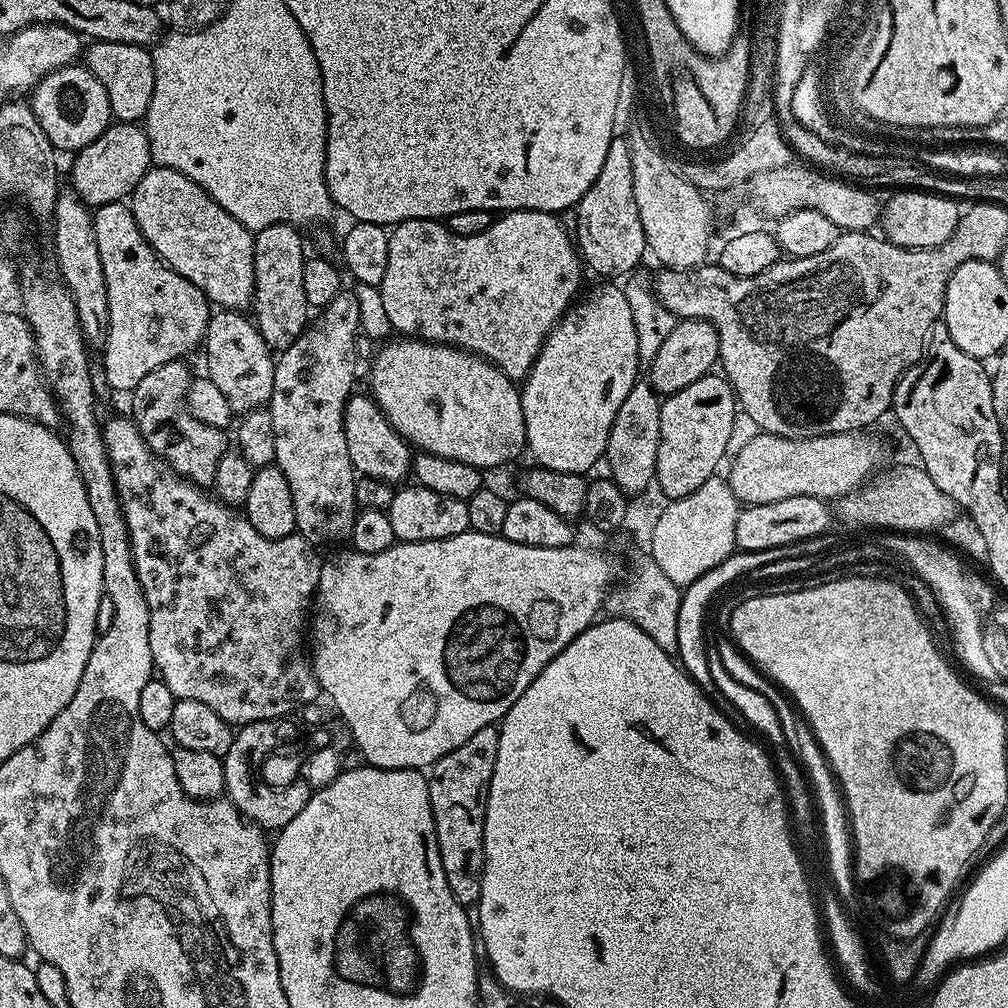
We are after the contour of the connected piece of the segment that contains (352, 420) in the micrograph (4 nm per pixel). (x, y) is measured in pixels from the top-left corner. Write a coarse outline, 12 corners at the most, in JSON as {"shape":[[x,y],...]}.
{"shape":[[371,395],[344,407],[346,450],[361,477],[412,476],[413,449]]}

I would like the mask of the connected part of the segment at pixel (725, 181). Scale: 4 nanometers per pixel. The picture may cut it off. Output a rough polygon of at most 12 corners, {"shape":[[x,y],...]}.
{"shape":[[771,108],[742,146],[690,162],[681,176],[700,191],[733,191],[794,164]]}

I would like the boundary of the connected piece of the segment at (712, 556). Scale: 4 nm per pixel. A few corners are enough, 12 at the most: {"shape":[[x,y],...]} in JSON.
{"shape":[[711,476],[669,501],[651,559],[688,587],[731,556],[741,505]]}

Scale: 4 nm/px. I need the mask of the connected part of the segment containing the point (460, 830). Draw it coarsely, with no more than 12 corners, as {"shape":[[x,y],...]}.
{"shape":[[499,731],[432,765],[428,793],[454,898],[482,894],[484,819]]}

